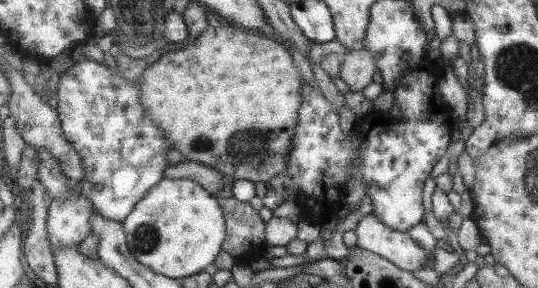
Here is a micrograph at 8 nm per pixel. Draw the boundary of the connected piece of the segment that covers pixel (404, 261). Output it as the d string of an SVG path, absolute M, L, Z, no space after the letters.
M373 213L360 219L356 235L357 246L394 262L404 271L416 272L427 267L428 250L410 234L390 228Z

